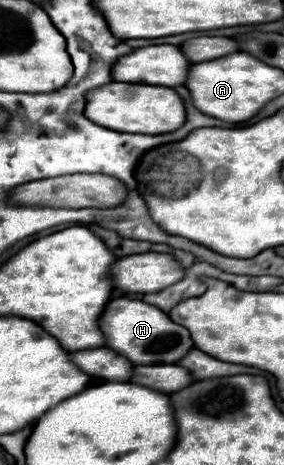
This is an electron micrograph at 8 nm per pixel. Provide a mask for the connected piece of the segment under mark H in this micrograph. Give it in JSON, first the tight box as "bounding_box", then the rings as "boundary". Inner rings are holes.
{"bounding_box":[98,296,194,366],"boundary":[[[116,296],[104,306],[98,326],[106,338],[106,346],[114,348],[114,352],[126,356],[136,366],[174,364],[194,346],[190,340],[190,332],[180,324],[174,324],[168,318],[168,314],[164,314],[160,308],[154,308],[152,304],[126,296]]]}

